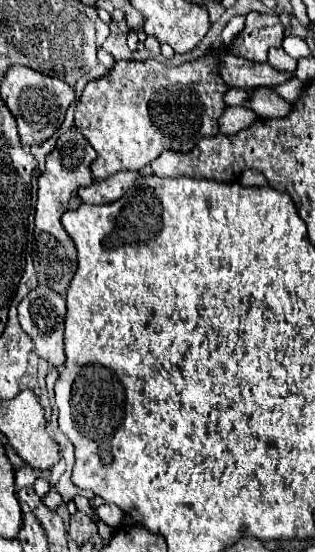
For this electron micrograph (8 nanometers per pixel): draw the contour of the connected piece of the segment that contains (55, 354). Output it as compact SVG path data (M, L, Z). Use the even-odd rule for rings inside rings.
M39 285L19 303L19 323L23 331L33 339L35 351L39 357L49 361L55 369L63 369L65 363L65 345L63 345L63 319L65 319L65 299L55 291Z

